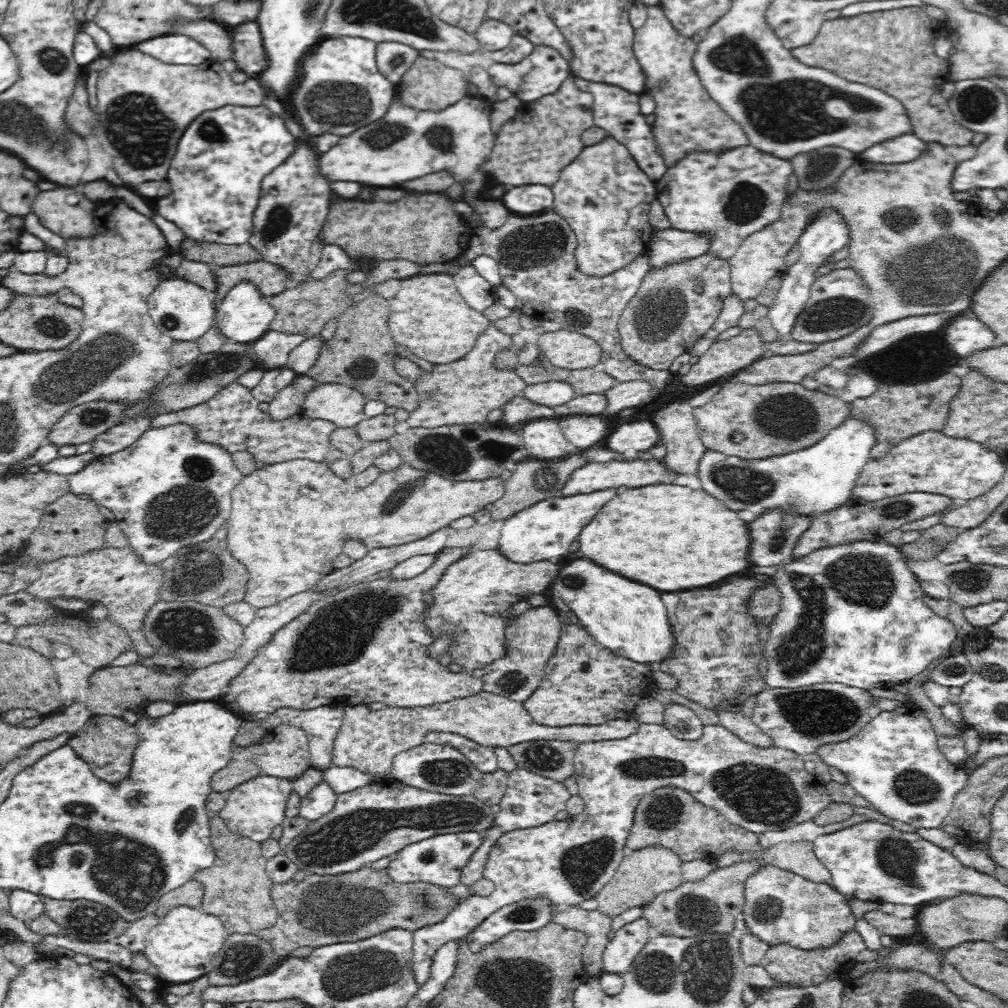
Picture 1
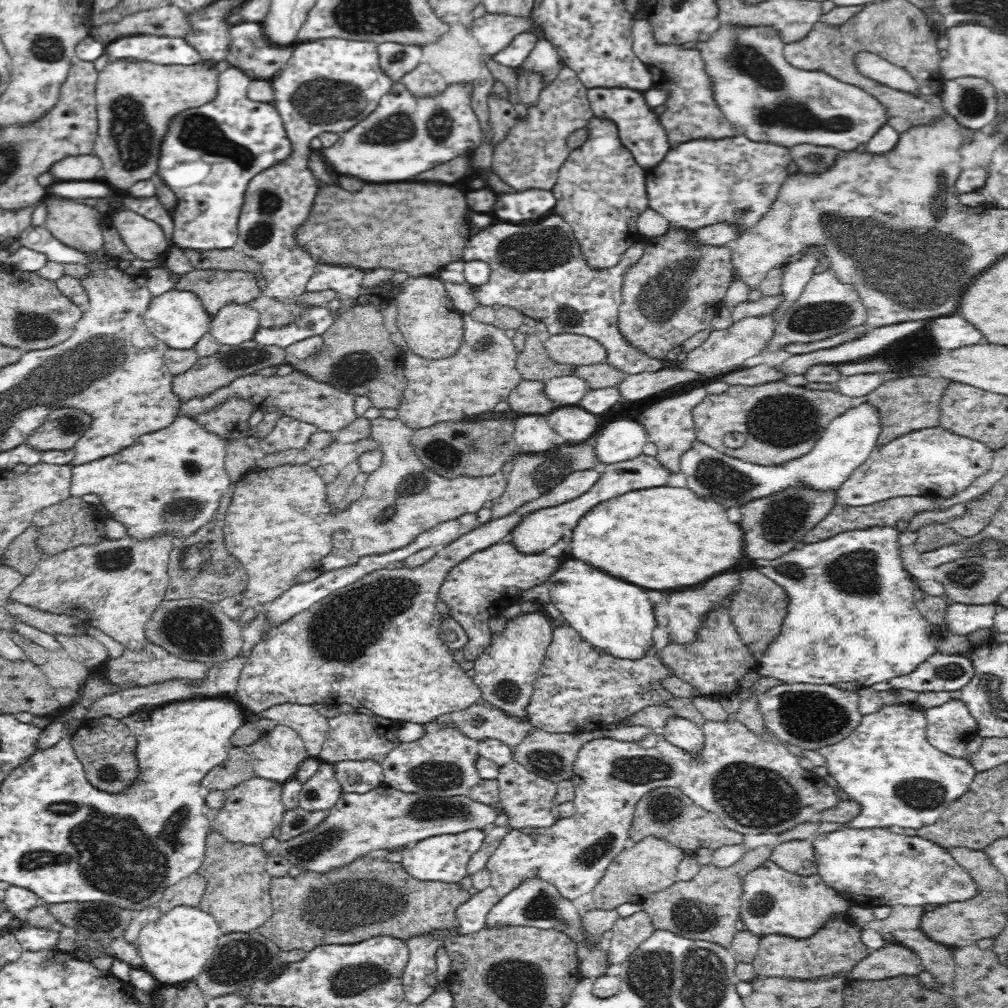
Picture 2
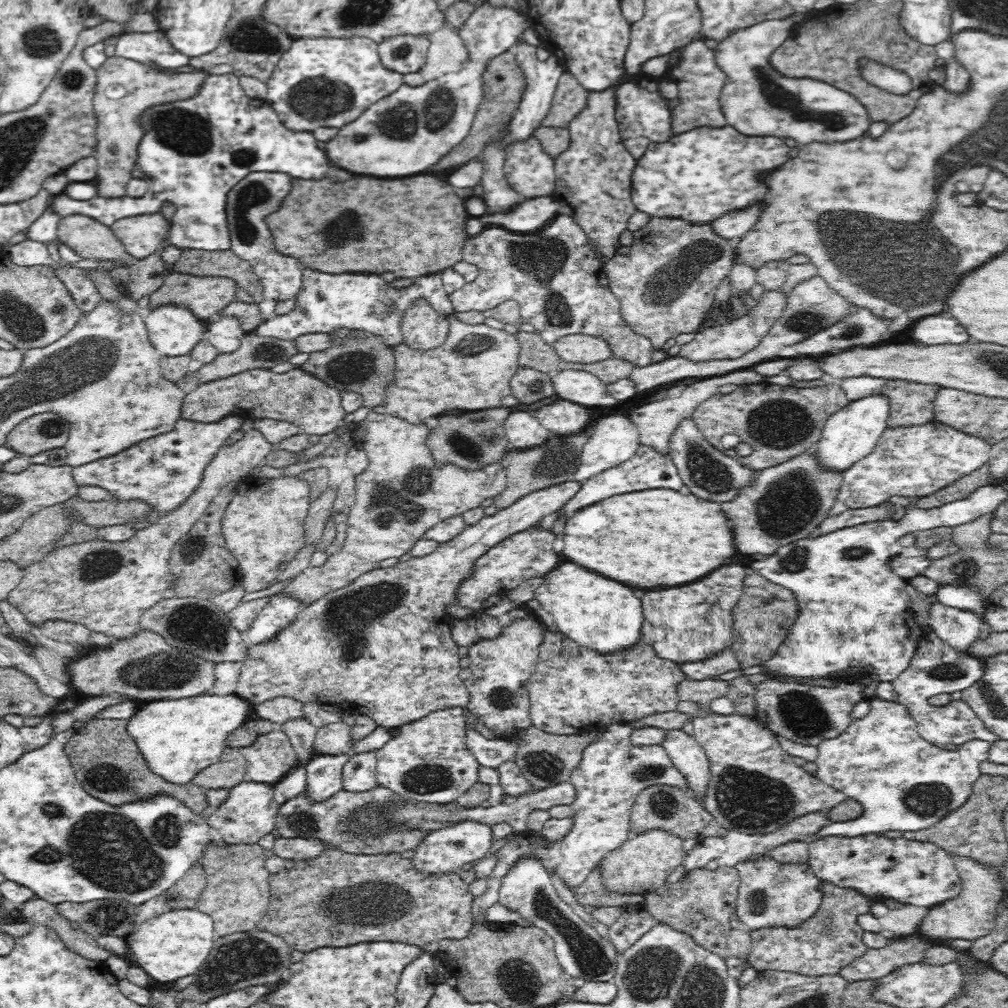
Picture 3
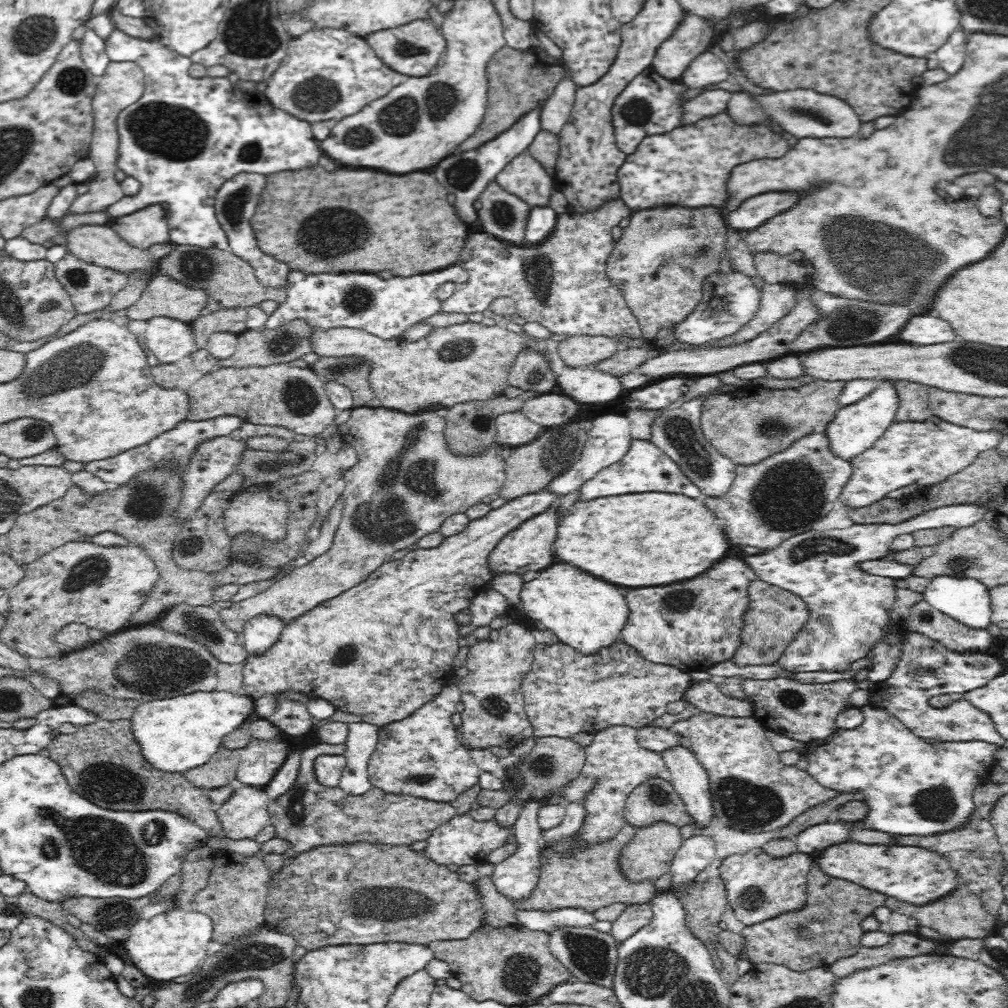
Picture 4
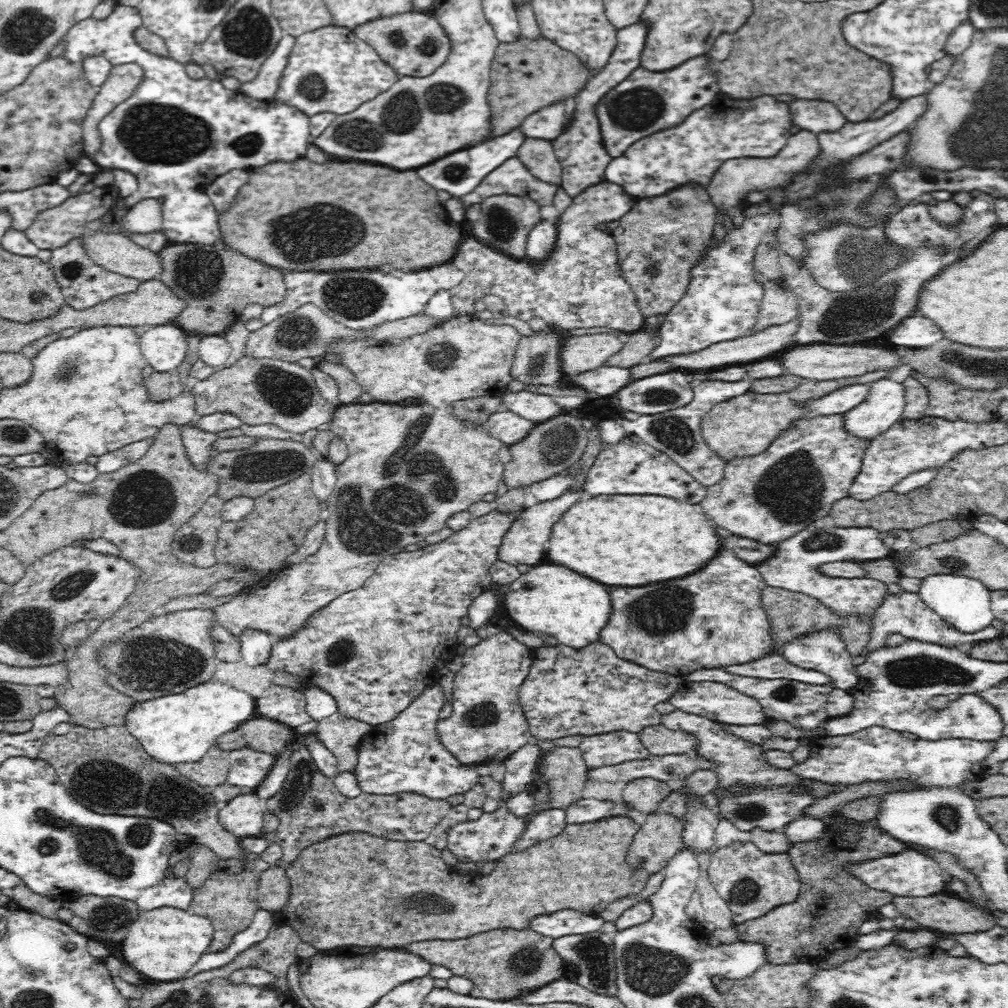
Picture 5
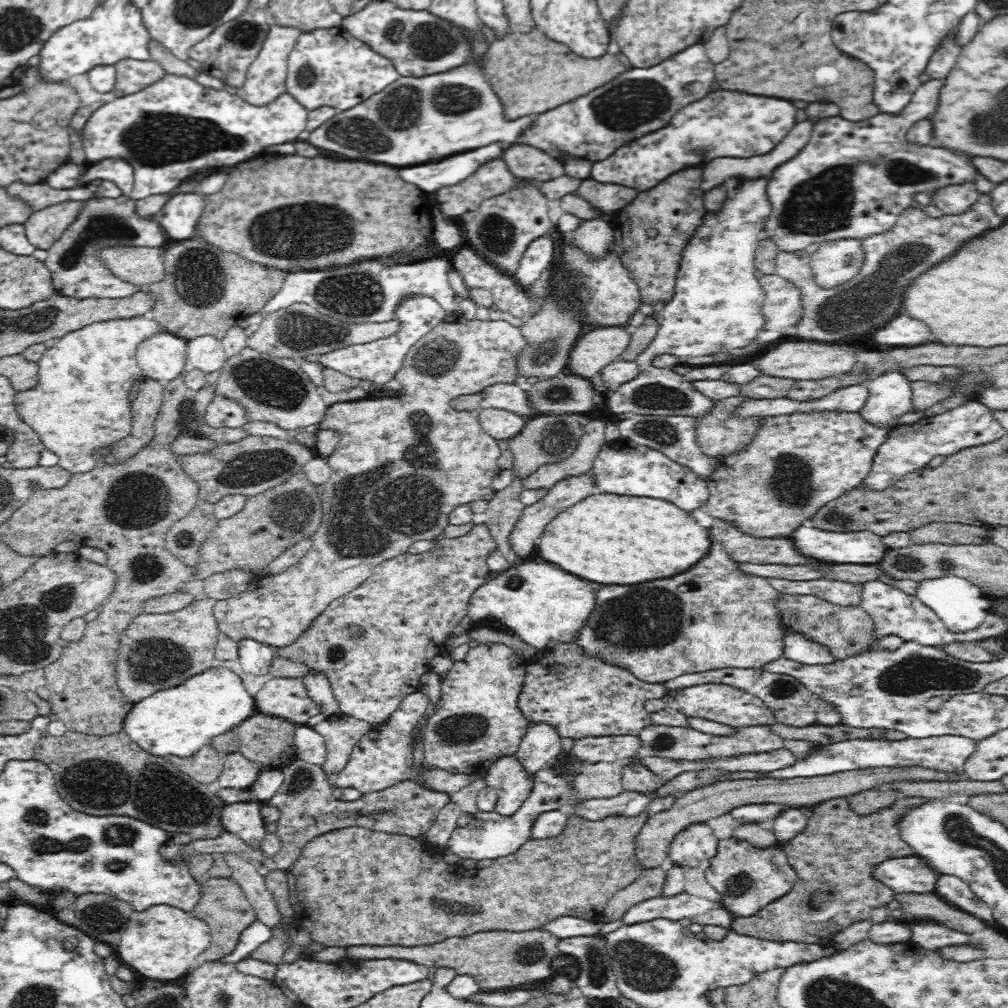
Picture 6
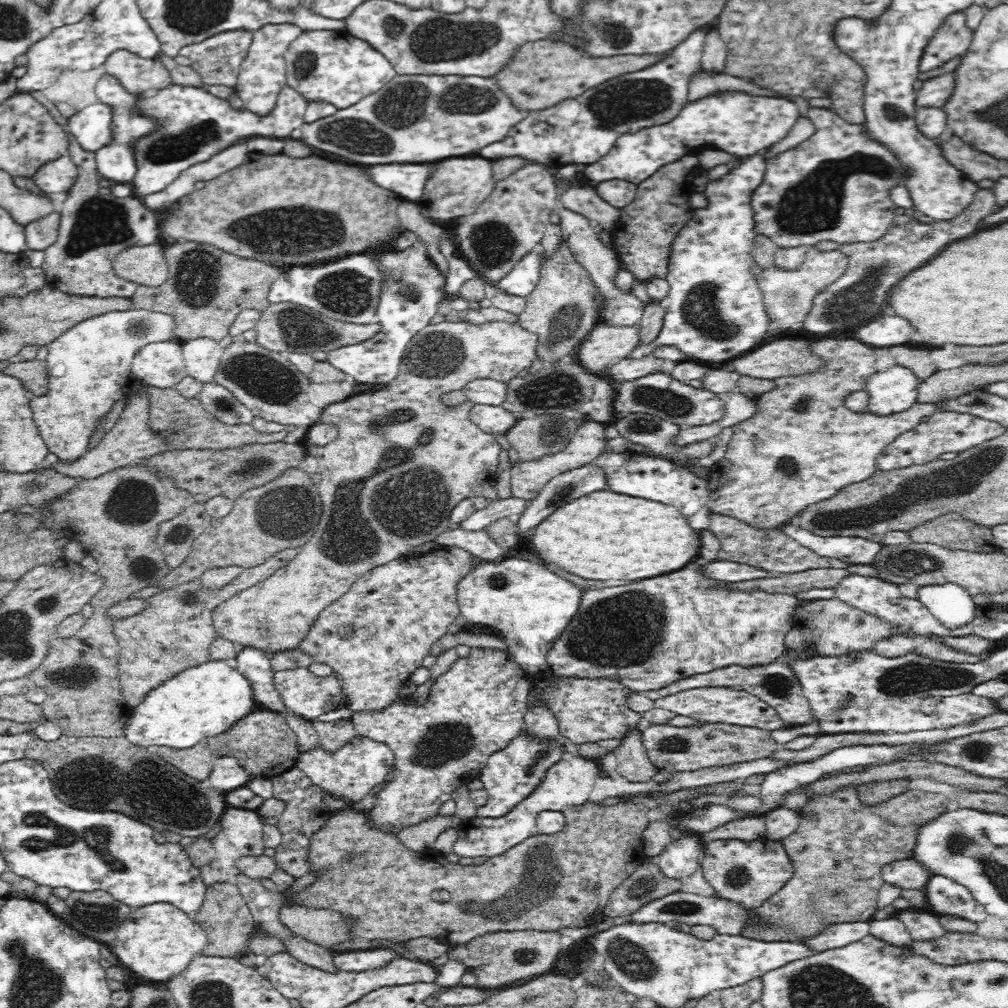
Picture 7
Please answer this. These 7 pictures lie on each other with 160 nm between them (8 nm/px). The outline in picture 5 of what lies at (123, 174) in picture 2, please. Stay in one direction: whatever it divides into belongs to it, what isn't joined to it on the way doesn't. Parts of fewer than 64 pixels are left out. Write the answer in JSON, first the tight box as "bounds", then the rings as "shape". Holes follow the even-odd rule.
{"bounds":[25,63,143,250],"shape":[[[138,63],[112,65],[108,78],[100,84],[92,106],[82,121],[85,156],[94,158],[101,147],[101,137],[97,126],[115,106],[130,98],[143,78],[142,67]],[[114,184],[95,185],[90,192],[80,192],[76,196],[67,198],[62,205],[42,211],[42,214],[38,214],[38,217],[34,220],[32,226],[25,231],[25,236],[40,250],[56,250],[87,233],[86,223],[105,216],[120,198],[122,196]]]}

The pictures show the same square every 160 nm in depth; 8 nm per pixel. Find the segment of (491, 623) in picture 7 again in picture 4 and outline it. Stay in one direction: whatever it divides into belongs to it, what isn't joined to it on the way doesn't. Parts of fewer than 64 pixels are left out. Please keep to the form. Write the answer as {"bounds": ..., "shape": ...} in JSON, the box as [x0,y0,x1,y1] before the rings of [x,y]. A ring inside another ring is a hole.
{"bounds":[471,564,626,655],"shape":[[[554,564],[540,572],[536,580],[522,581],[520,604],[511,605],[522,614],[526,626],[550,630],[554,638],[585,655],[620,642],[618,630],[622,630],[622,622],[626,622],[626,602],[622,602],[622,592],[614,584],[602,582],[576,566]],[[487,587],[471,600],[471,624],[474,628],[489,626],[494,618],[504,613],[504,605],[507,603],[508,599],[503,594]]]}

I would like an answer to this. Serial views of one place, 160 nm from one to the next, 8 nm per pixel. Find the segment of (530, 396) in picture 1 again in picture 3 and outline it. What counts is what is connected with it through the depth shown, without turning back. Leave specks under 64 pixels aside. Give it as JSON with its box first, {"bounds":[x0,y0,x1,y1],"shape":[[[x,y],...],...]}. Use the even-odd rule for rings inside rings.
{"bounds":[551,370,616,406],"shape":[[[563,370],[551,375],[555,394],[582,406],[612,406],[616,399],[606,393],[606,385],[598,377],[577,370]]]}

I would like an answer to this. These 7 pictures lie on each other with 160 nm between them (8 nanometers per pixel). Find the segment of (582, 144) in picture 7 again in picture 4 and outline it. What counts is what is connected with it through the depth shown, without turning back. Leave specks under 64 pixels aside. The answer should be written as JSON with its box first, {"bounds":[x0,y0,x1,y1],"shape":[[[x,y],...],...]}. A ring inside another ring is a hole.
{"bounds":[611,68,686,154],"shape":[[[653,68],[644,69],[617,96],[611,108],[611,124],[615,134],[615,144],[626,154],[632,154],[639,142],[650,135],[666,134],[681,124],[684,102],[680,94],[686,85],[678,80],[664,78]]]}

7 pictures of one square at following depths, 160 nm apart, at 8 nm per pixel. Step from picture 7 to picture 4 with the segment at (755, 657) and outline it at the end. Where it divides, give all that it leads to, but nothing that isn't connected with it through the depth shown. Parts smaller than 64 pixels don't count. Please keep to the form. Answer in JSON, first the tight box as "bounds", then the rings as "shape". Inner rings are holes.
{"bounds":[620,558,757,673],"shape":[[[724,558],[698,578],[660,588],[652,586],[652,588],[632,590],[626,594],[630,606],[630,618],[626,628],[622,630],[620,642],[632,646],[646,661],[678,666],[687,673],[692,670],[706,671],[710,665],[730,661],[741,642],[741,631],[745,626],[744,619],[749,602],[749,585],[757,579],[756,573],[743,559]]]}

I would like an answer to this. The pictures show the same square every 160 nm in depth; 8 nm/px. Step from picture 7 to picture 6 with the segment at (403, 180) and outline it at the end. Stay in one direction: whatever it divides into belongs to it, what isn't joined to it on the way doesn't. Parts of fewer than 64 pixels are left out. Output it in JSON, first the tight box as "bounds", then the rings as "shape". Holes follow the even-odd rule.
{"bounds":[400,142,508,192],"shape":[[[494,142],[494,146],[484,146],[466,154],[450,156],[438,164],[422,164],[422,166],[410,166],[402,168],[400,176],[406,182],[412,182],[420,186],[424,192],[434,192],[438,186],[450,186],[450,182],[462,182],[466,174],[472,174],[470,170],[478,170],[482,162],[502,159],[504,151],[508,149],[506,142]]]}

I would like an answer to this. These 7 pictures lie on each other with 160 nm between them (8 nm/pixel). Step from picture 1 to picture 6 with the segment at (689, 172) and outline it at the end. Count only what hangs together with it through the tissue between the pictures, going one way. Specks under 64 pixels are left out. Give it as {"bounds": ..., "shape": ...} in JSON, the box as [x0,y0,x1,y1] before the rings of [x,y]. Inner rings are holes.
{"bounds":[591,90,797,192],"shape":[[[713,90],[701,99],[682,107],[671,121],[660,130],[642,135],[624,146],[618,147],[606,160],[592,165],[591,178],[602,183],[614,183],[625,187],[634,187],[637,192],[650,190],[666,177],[687,167],[698,167],[711,159],[732,157],[750,158],[766,154],[772,150],[796,122],[797,108],[792,100],[766,97],[760,94],[748,94],[740,91]]]}

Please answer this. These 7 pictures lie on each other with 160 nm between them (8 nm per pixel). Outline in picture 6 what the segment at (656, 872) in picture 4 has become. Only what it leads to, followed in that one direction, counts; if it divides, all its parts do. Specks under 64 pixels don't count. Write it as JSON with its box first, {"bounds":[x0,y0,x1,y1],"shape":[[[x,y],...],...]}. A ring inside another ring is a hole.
{"bounds":[635,768,966,868],"shape":[[[874,768],[874,770],[858,770],[858,772],[841,772],[826,775],[825,777],[798,777],[798,778],[744,778],[738,780],[716,781],[682,794],[670,809],[658,812],[647,818],[641,832],[637,835],[635,855],[644,868],[666,867],[669,862],[670,843],[695,823],[716,818],[721,814],[730,813],[734,808],[744,804],[782,804],[788,808],[800,808],[818,805],[833,798],[849,798],[851,795],[863,790],[870,790],[885,786],[888,782],[898,780],[951,780],[966,778],[965,776],[952,776],[942,771],[917,768]]]}

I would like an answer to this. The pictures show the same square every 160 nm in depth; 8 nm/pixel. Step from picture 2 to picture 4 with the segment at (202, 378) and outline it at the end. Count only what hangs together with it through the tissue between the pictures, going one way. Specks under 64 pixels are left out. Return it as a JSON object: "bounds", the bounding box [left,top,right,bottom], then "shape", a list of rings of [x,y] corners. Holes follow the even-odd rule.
{"bounds":[217,320,316,368],"shape":[[[293,320],[287,326],[279,326],[274,330],[268,329],[247,329],[242,332],[239,338],[239,346],[231,358],[218,360],[217,368],[226,367],[265,367],[274,363],[288,363],[300,359],[305,354],[312,353],[310,334],[316,331],[308,323],[300,320]]]}

